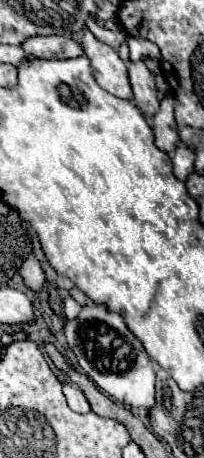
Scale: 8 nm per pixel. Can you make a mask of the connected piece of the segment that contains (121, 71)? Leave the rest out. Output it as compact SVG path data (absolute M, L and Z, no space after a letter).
M83 29L81 45L83 45L85 55L91 59L91 67L93 67L93 75L95 75L97 83L103 89L107 89L109 93L113 93L115 97L133 101L127 67L121 61L121 57L117 55L117 51L109 45L97 41L89 29Z

